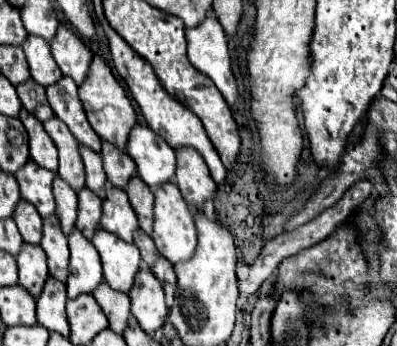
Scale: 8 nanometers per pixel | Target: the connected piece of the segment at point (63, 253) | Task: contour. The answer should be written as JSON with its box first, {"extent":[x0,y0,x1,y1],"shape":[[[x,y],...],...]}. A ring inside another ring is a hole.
{"extent":[41,215,69,281],"shape":[[[49,215],[43,219],[43,239],[41,247],[47,253],[47,265],[49,275],[57,281],[67,279],[67,263],[69,263],[69,249],[67,249],[67,237],[61,231],[59,219],[55,215]]]}

